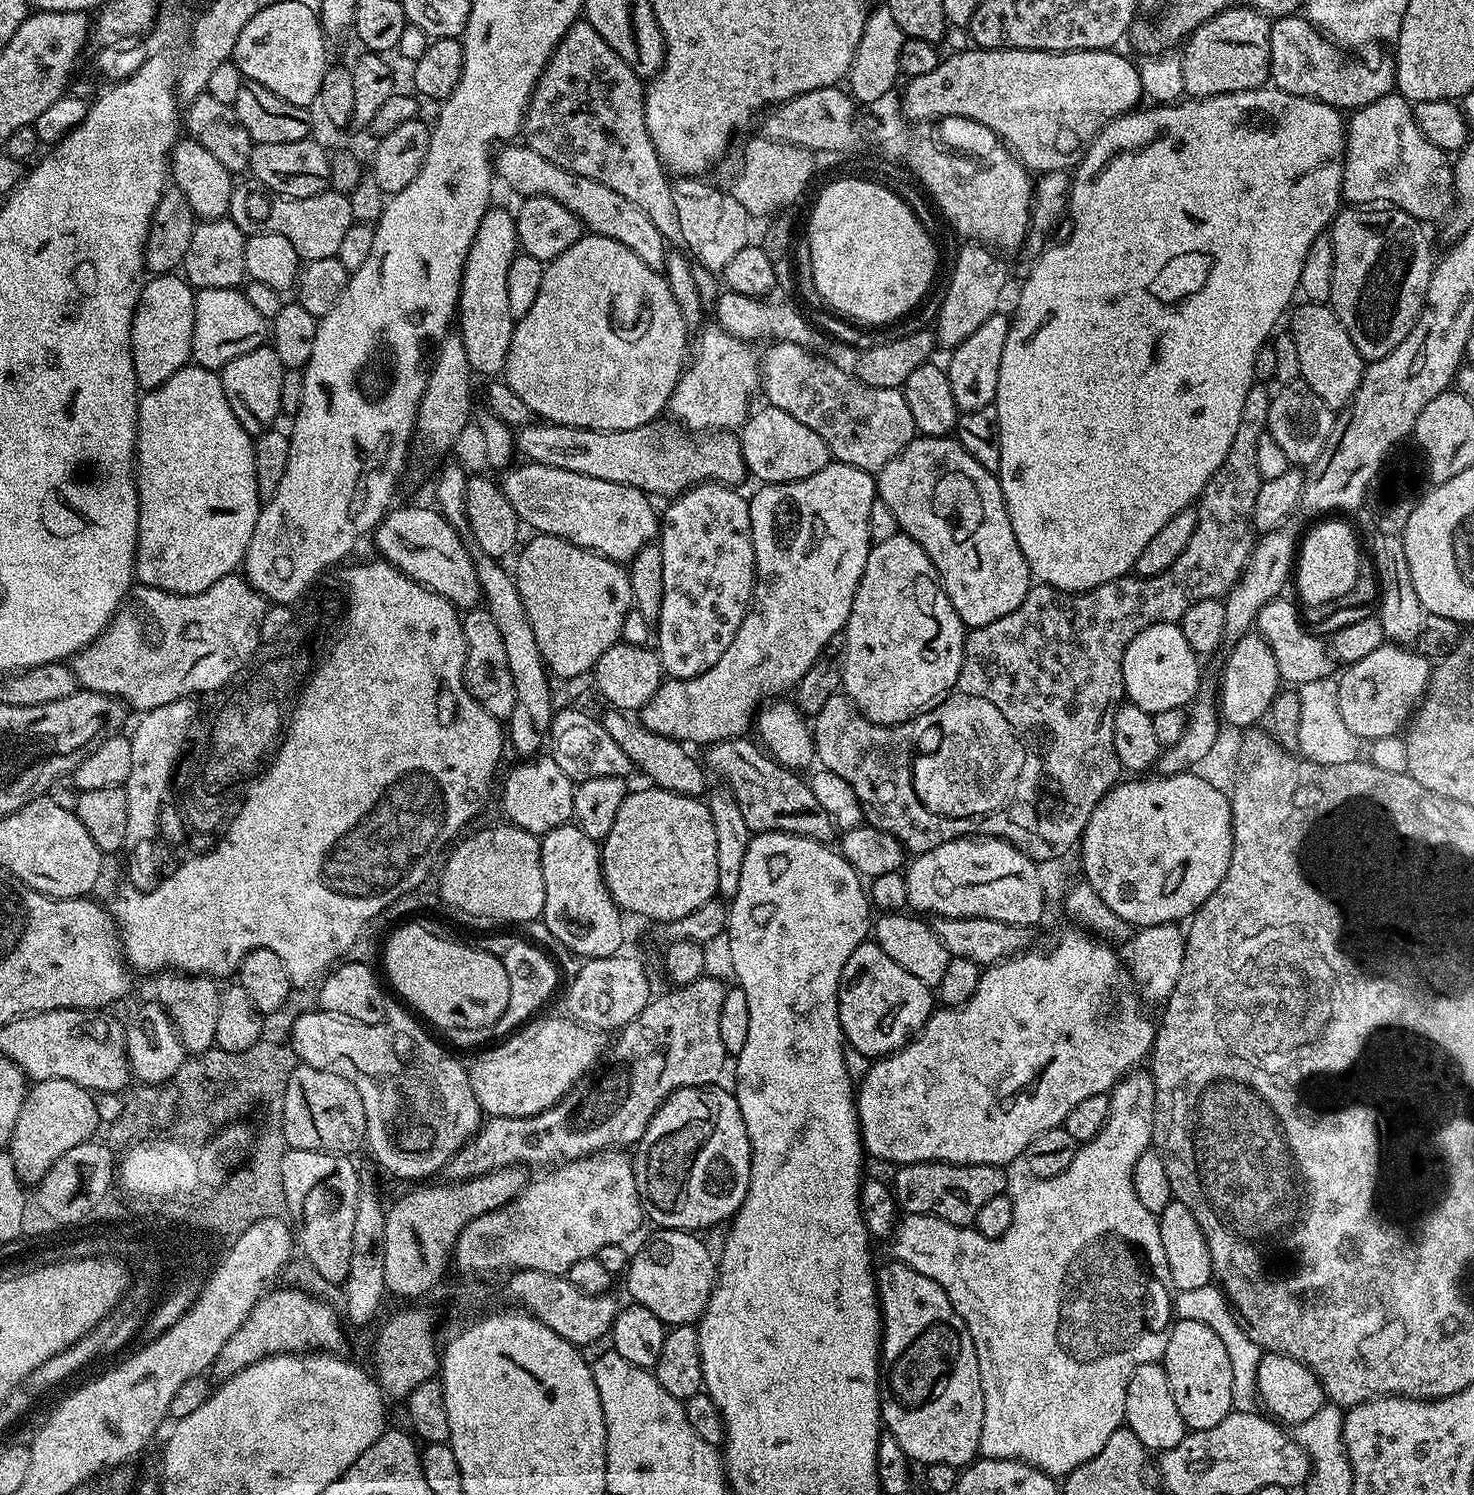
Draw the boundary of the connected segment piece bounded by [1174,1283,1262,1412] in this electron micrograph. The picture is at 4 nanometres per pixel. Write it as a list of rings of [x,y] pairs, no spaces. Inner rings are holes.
[[[1215,1283],[1202,1286],[1202,1290],[1186,1290],[1176,1292],[1174,1296],[1174,1312],[1179,1319],[1202,1322],[1202,1326],[1210,1326],[1222,1338],[1222,1346],[1226,1346],[1226,1354],[1230,1354],[1230,1366],[1234,1374],[1232,1383],[1232,1407],[1238,1412],[1251,1412],[1257,1403],[1256,1375],[1262,1355],[1260,1345],[1255,1344],[1248,1336],[1248,1330],[1238,1319],[1227,1297]]]

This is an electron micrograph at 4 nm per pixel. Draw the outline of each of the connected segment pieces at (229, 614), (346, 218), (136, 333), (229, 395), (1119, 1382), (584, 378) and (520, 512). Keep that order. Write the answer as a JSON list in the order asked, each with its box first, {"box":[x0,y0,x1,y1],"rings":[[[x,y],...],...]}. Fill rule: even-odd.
[{"box":[70,574,266,714],"rings":[[[233,574],[222,578],[218,582],[214,582],[214,586],[210,586],[210,590],[202,590],[202,594],[183,596],[177,592],[164,592],[160,588],[136,586],[131,589],[130,596],[131,598],[125,599],[124,603],[120,605],[120,609],[113,614],[112,620],[104,628],[104,631],[100,633],[97,640],[91,640],[71,657],[70,667],[76,675],[76,683],[81,689],[113,696],[115,700],[123,700],[129,709],[135,710],[137,708],[137,713],[143,714],[154,710],[158,706],[166,706],[166,702],[199,697],[199,692],[213,691],[212,693],[215,693],[223,688],[233,676],[238,675],[241,668],[256,655],[261,647],[260,627],[266,611],[266,601],[259,592],[255,592],[250,587],[243,575]]]},{"box":[227,178,354,262],"rings":[[[255,178],[247,179],[233,187],[227,215],[227,219],[232,220],[234,226],[244,232],[245,237],[254,234],[282,234],[282,238],[287,238],[293,244],[294,250],[304,262],[338,254],[342,237],[354,223],[345,193],[325,190],[310,198],[294,198],[270,190],[270,186]]]},{"box":[132,274,196,390],"rings":[[[156,274],[145,283],[142,294],[132,311],[132,361],[136,383],[147,390],[162,386],[170,374],[174,374],[192,360],[194,338],[194,306],[196,292],[180,274]]]},{"box":[219,346,285,438],"rings":[[[261,346],[246,354],[238,354],[230,362],[219,369],[222,390],[226,390],[226,398],[230,402],[230,410],[234,410],[234,418],[255,438],[265,431],[276,419],[281,419],[280,403],[282,402],[282,378],[285,374],[283,362],[271,346]]]},{"box":[890,1070,1168,1478],"rings":[[[1133,1070],[1127,1076],[1123,1076],[1116,1083],[1108,1096],[1110,1102],[1110,1114],[1104,1123],[1104,1129],[1092,1140],[1083,1141],[1077,1147],[1074,1154],[1074,1162],[1066,1166],[1062,1174],[1054,1174],[1054,1178],[1045,1180],[1033,1179],[1032,1185],[1014,1200],[1014,1222],[1002,1238],[986,1238],[978,1234],[975,1227],[951,1224],[937,1216],[923,1216],[922,1214],[907,1213],[897,1223],[896,1231],[890,1237],[892,1244],[893,1261],[910,1266],[918,1270],[926,1278],[938,1282],[942,1290],[950,1298],[954,1310],[966,1322],[966,1330],[970,1330],[970,1338],[976,1347],[978,1354],[978,1378],[982,1378],[982,1398],[984,1399],[984,1417],[982,1418],[982,1438],[980,1439],[979,1455],[986,1460],[1021,1460],[1024,1464],[1034,1466],[1042,1470],[1047,1476],[1063,1478],[1069,1476],[1074,1469],[1082,1466],[1124,1424],[1124,1411],[1126,1410],[1126,1386],[1130,1386],[1130,1374],[1138,1370],[1138,1366],[1146,1366],[1163,1361],[1168,1334],[1154,1336],[1147,1326],[1148,1304],[1143,1297],[1132,1296],[1130,1298],[1114,1298],[1110,1296],[1106,1287],[1110,1282],[1106,1274],[1114,1274],[1120,1279],[1127,1280],[1129,1285],[1136,1285],[1137,1274],[1150,1276],[1152,1280],[1166,1282],[1166,1250],[1162,1250],[1162,1238],[1160,1237],[1160,1221],[1157,1213],[1146,1210],[1142,1202],[1138,1202],[1138,1194],[1134,1190],[1134,1170],[1138,1158],[1142,1158],[1144,1152],[1153,1147],[1152,1131],[1154,1130],[1154,1082],[1152,1073],[1148,1070]]]},{"box":[502,234,690,432],"rings":[[[584,234],[574,246],[570,246],[558,258],[547,261],[544,277],[542,278],[542,290],[538,290],[538,298],[534,298],[534,306],[526,310],[521,320],[515,321],[510,338],[510,350],[506,354],[506,362],[502,379],[505,384],[530,406],[530,410],[541,421],[553,424],[565,424],[575,428],[589,428],[599,432],[617,432],[618,430],[634,430],[643,424],[651,424],[656,416],[668,407],[668,400],[672,391],[676,388],[681,374],[686,367],[686,357],[690,352],[690,327],[683,321],[682,313],[678,310],[678,302],[674,302],[674,294],[670,294],[668,281],[657,269],[646,266],[634,250],[626,250],[622,242],[614,242],[614,238],[606,238],[595,234]]]},{"box":[499,462,658,562],"rings":[[[531,462],[521,465],[521,468],[509,467],[499,486],[510,506],[514,506],[517,518],[527,527],[529,524],[533,533],[560,536],[579,548],[589,548],[617,562],[630,562],[642,546],[657,539],[658,512],[652,509],[653,501],[639,488]]]}]

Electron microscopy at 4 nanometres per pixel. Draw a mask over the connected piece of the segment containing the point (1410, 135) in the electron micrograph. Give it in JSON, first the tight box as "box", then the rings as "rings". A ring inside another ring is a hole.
{"box":[1341,94,1454,220],"rings":[[[1389,94],[1370,102],[1365,108],[1355,109],[1346,120],[1344,169],[1341,197],[1352,206],[1391,206],[1401,208],[1415,220],[1440,220],[1454,208],[1453,165],[1449,153],[1442,151],[1422,134],[1416,121],[1413,105],[1399,94]]]}

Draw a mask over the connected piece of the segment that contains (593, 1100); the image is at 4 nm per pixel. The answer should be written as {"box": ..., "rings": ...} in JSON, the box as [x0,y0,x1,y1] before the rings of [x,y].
{"box":[442,974,728,1182],"rings":[[[705,974],[697,978],[694,982],[687,984],[685,988],[675,987],[673,990],[668,990],[665,996],[657,995],[655,998],[649,1000],[648,1005],[642,1010],[642,1014],[638,1014],[638,1018],[634,1018],[624,1028],[619,1029],[616,1041],[607,1045],[606,1051],[602,1059],[597,1063],[596,1067],[592,1069],[588,1075],[579,1080],[564,1097],[559,1100],[554,1106],[550,1106],[544,1112],[540,1112],[536,1116],[523,1116],[522,1118],[510,1118],[509,1116],[493,1116],[485,1119],[481,1123],[479,1132],[468,1141],[464,1147],[454,1153],[449,1159],[447,1164],[444,1165],[442,1172],[449,1181],[457,1182],[463,1180],[474,1179],[475,1176],[486,1175],[496,1168],[510,1167],[512,1165],[528,1166],[532,1164],[548,1164],[544,1166],[556,1166],[561,1161],[567,1162],[570,1160],[580,1160],[584,1156],[595,1156],[598,1152],[606,1152],[609,1150],[620,1150],[625,1146],[635,1146],[642,1134],[646,1130],[646,1126],[650,1122],[650,1118],[658,1110],[658,1106],[662,1101],[668,1097],[672,1092],[677,1092],[680,1088],[703,1088],[705,1086],[712,1086],[717,1083],[716,1080],[724,1072],[724,1060],[726,1061],[726,1053],[722,1046],[722,1037],[718,1030],[718,1017],[722,1014],[722,998],[726,998],[728,988],[716,976]]]}

